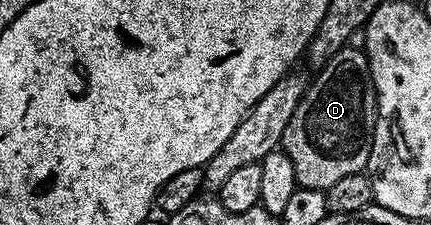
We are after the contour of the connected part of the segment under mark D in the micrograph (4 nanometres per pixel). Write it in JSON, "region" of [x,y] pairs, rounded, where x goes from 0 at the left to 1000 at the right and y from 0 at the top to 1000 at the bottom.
{"region":[[[812,200],[777,236],[777,253],[761,262],[733,329],[710,382],[708,422],[657,591],[650,667],[666,680],[684,742],[691,831],[761,853],[777,804],[796,804],[796,787],[814,787],[814,769],[840,769],[856,738],[865,551],[875,542],[875,404],[856,320],[856,258],[835,204]]]}

